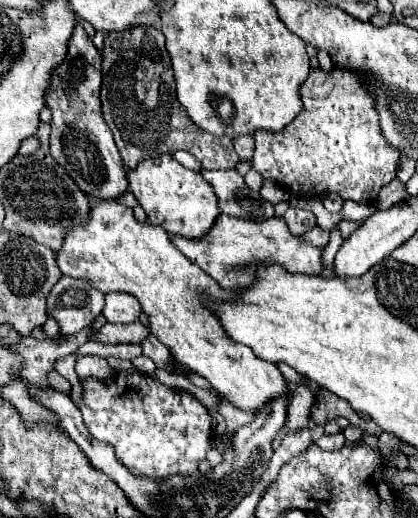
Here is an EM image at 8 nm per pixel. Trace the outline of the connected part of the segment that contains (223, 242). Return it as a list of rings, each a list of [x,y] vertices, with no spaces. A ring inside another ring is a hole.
[[[219,215],[213,227],[201,239],[171,237],[173,245],[185,253],[195,265],[199,265],[207,275],[211,275],[225,291],[245,291],[257,281],[257,269],[261,265],[281,265],[287,273],[305,273],[319,275],[321,267],[321,249],[309,243],[301,243],[299,237],[293,237],[285,225],[283,217],[271,217],[265,221],[237,219],[229,215]]]

